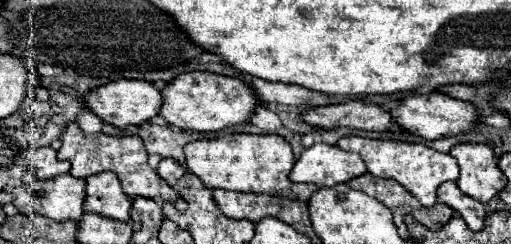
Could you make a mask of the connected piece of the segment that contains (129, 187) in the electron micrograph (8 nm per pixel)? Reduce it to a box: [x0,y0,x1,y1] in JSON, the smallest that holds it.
[58,122,180,204]

